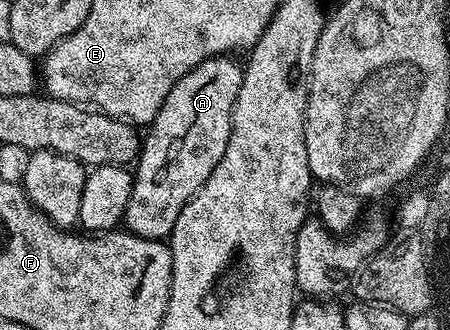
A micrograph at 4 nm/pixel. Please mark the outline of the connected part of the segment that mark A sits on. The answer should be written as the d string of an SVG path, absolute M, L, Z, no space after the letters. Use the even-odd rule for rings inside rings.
M220 56L197 64L165 96L165 104L161 104L142 139L141 153L133 170L133 192L121 219L130 233L142 238L170 239L181 208L209 180L213 168L217 168L217 160L225 156L233 104L243 79L242 69L230 62L228 57Z

